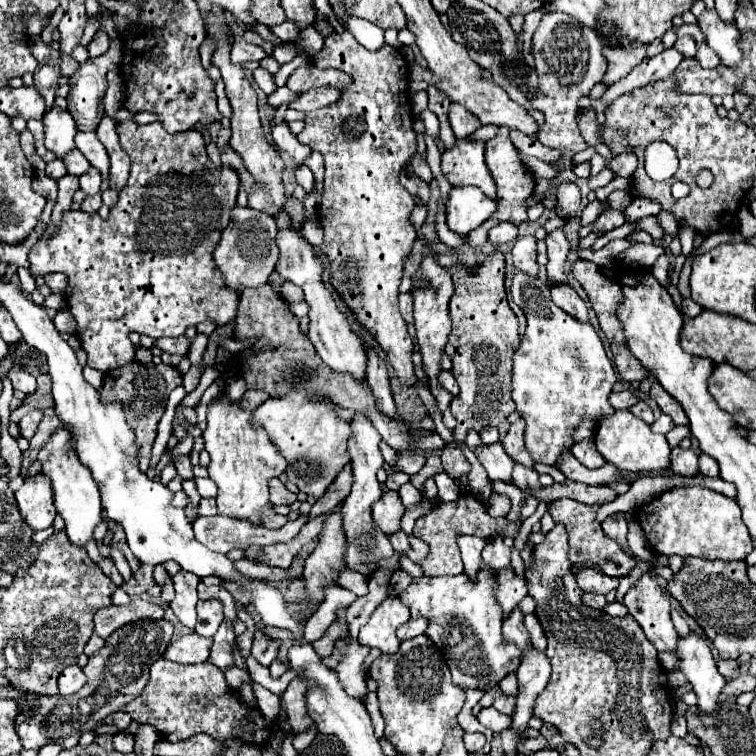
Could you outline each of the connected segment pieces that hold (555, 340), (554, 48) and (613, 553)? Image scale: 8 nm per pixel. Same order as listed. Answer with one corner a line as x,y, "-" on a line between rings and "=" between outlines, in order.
513,269
513,283
511,283
511,297
523,309
527,317
527,331
521,339
519,349
513,357
513,401
517,411
525,419
525,447
537,463
553,465
561,447
571,445
573,427
581,421
581,417
603,419
613,415
613,407
609,405
607,397
611,393
613,383
617,381
613,363
607,359
603,343
591,323
579,323
561,311
549,297
549,287
531,275
523,275
523,271
=
545,13
535,35
533,35
533,57
535,57
535,69
539,73
543,91
543,105
533,105
533,109
543,111
545,125
537,133
537,139
551,147
561,151
561,157
557,159
559,169
573,169
573,157
587,149
585,139
579,133
577,115
579,115
579,99
589,95
593,85
597,85
605,71
607,71
607,59
603,57
603,43
597,37
595,31
581,27
577,19
571,19
571,15
563,13
=
557,499
555,503
551,503
549,513
551,513
551,517
555,521
563,523
567,533
569,533
569,559
571,559
571,563
585,563
585,561
589,561
591,565
599,567
609,577
629,575
629,571
635,565
635,557
623,553
619,549
619,545
615,541
611,541
603,533
601,523
595,519
595,513
597,513
595,505
585,505
585,503
579,503
575,499

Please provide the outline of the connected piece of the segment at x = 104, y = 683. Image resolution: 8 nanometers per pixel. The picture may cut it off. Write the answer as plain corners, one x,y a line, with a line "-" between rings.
143,619
143,621
135,621
129,623
125,627
121,627
119,631
111,633
105,639
105,647
101,651
97,651
95,655
89,657
89,663
85,665
85,675
87,675
87,685
83,689
79,689
77,693
63,697
63,695
35,695
35,693
27,693
27,699
17,699
17,707
19,707
19,715
15,717
15,731
23,743
25,749
41,749
47,743
57,743
63,749
73,749
79,743
79,737
83,731
93,731
97,723
101,723
107,715
121,711
129,701
133,701
135,697
141,695
147,679
149,679
149,667
151,663
155,663
155,659
161,659
169,639
173,635
173,625
159,619

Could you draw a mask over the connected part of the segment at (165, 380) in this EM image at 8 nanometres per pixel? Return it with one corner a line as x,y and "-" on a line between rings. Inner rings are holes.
133,361
127,367
119,367
115,371
105,373
101,399
103,399
103,403
121,401
123,411
127,415
127,423
129,423
129,427
133,427
135,441
139,443
139,465
141,465
139,469
143,473
149,467
151,445
153,445
153,439
157,435
159,419
165,411
167,397
177,385
181,385
181,373
175,367
165,365
165,363
139,363
139,361

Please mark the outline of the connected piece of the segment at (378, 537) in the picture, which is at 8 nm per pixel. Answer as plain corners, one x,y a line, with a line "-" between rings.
355,411
349,425
351,425
351,431
353,431
353,435
349,439
349,455
351,455
351,467
353,467
353,487
351,487
351,493
341,507
343,529
347,531
347,541
349,541
345,561
353,571
359,571
365,577
369,577
371,567
379,559
393,555
393,547
391,547
387,535
383,531
379,531
373,525
373,519
371,519
371,507
383,495
383,489
377,481
377,471
383,467
385,461
383,461
383,455
379,451
379,443
381,443
379,431
375,431
371,419
367,419
365,413

